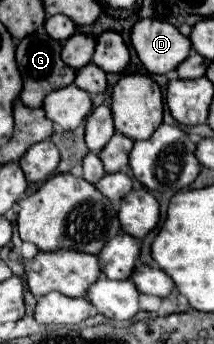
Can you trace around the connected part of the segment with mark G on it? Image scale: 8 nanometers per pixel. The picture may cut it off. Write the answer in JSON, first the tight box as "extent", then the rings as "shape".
{"extent":[17,28,77,108],"shape":[[[39,28],[35,34],[19,40],[19,44],[17,44],[17,66],[19,66],[21,78],[23,78],[23,90],[21,90],[19,98],[29,108],[39,108],[43,104],[43,98],[49,92],[73,84],[75,74],[77,74],[73,68],[63,64],[63,60],[61,60],[61,42],[47,36],[45,28]]]}

